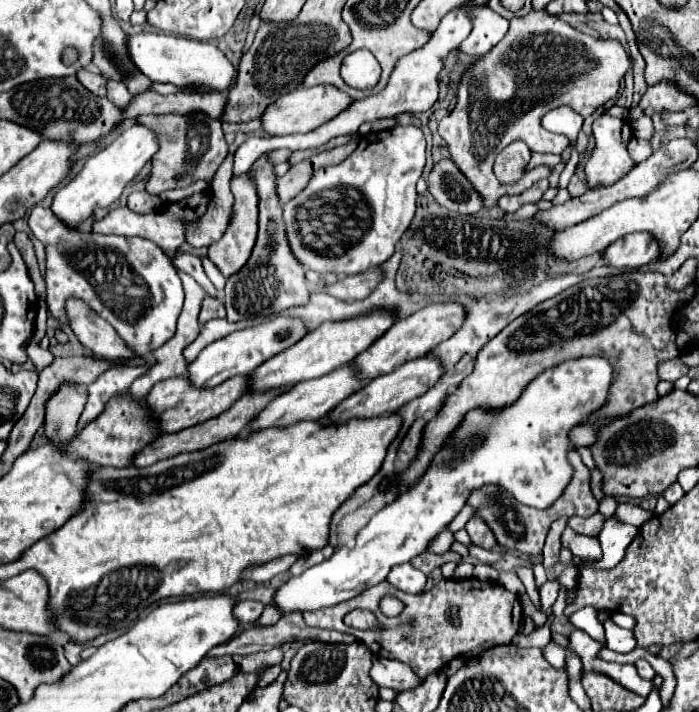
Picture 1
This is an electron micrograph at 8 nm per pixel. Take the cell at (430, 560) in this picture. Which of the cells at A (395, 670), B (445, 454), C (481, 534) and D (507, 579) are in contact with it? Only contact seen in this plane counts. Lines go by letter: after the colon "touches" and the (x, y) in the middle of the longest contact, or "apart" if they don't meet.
A: apart
B: touches (416, 555)
C: apart
D: apart

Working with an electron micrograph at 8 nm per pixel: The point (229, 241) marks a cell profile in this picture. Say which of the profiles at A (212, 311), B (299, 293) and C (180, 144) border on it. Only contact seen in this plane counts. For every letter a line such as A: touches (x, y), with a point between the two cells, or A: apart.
A: apart
B: touches (257, 230)
C: apart

